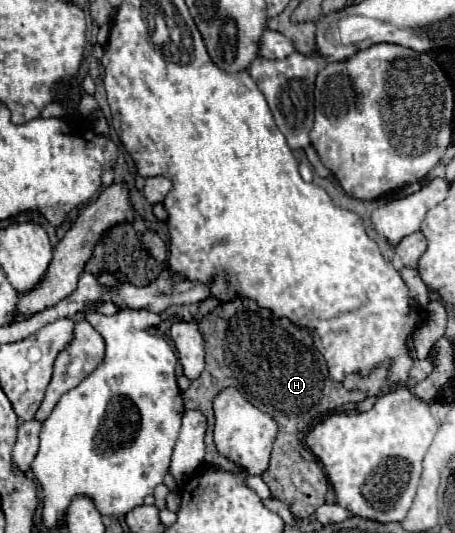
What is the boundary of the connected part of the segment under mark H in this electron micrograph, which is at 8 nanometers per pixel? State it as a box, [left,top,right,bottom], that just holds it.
[182,299,366,517]

